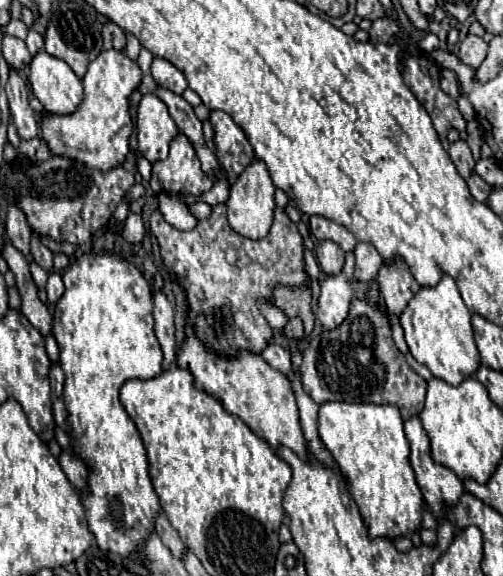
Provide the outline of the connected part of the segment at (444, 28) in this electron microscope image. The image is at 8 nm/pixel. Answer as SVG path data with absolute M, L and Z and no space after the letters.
M446 16L444 20L441 23L433 23L429 17L427 17L427 20L429 21L429 30L431 33L434 33L437 35L440 41L439 48L443 49L444 51L450 51L449 48L447 47L447 33L450 30L450 22L451 18Z

